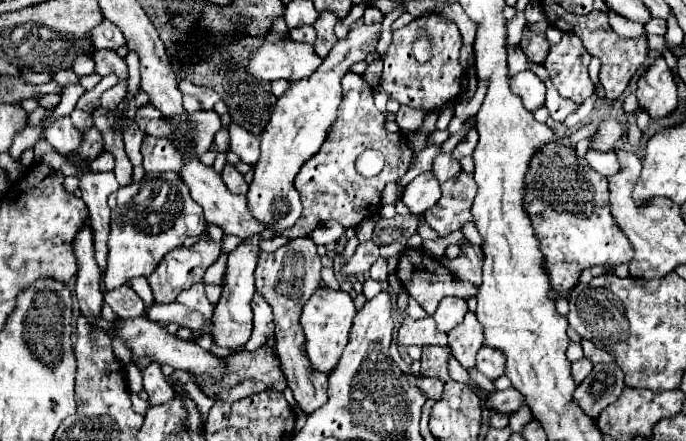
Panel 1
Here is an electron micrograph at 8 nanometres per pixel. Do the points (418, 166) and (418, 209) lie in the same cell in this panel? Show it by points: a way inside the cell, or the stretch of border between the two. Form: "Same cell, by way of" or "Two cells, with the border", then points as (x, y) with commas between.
Two cells, with the border (400, 195), (403, 194), (404, 189), (418, 175), (432, 171)

